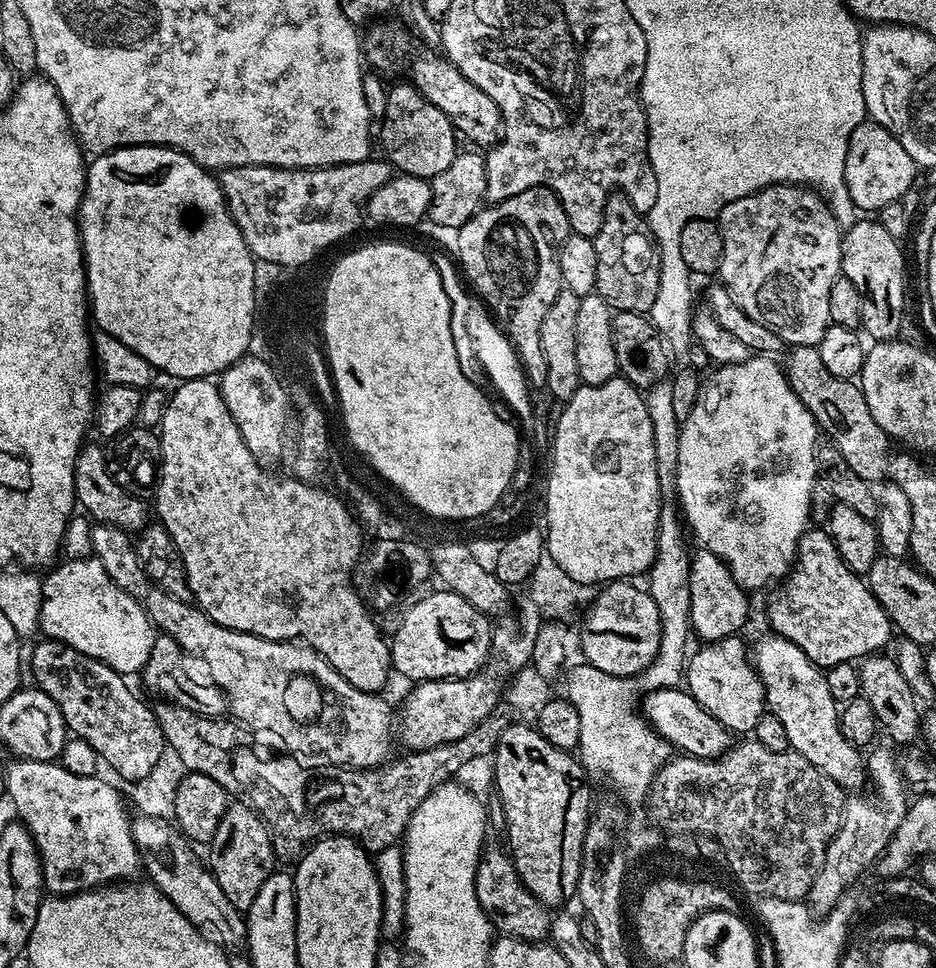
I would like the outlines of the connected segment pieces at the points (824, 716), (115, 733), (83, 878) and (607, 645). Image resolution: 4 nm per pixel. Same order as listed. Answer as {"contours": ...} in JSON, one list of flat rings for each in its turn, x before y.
{"contours":[[[775,634,760,636,750,648,750,659,764,684,767,711,773,712,786,730,788,747,814,762,822,774,834,778,845,790,860,790,866,784,866,760,840,729,838,701,830,694,825,673,810,662,794,642]],[[47,638,41,641,32,652,34,684,57,704,67,731,89,743,99,759,127,782,150,775,166,756,166,743,153,709,144,705,132,693,129,681,109,665,87,657,61,641]],[[13,759,8,768,6,795,17,807,17,817,28,828,40,856,43,887,57,896,72,896,113,882,124,882,142,868,142,853,132,837,132,820,116,788,99,775,78,777,59,762]],[[613,580,601,587,596,601,584,616,584,633,580,636,583,659,606,670,606,674,637,675,646,670,658,654,660,624,658,606,643,587,635,588,628,580]]]}

